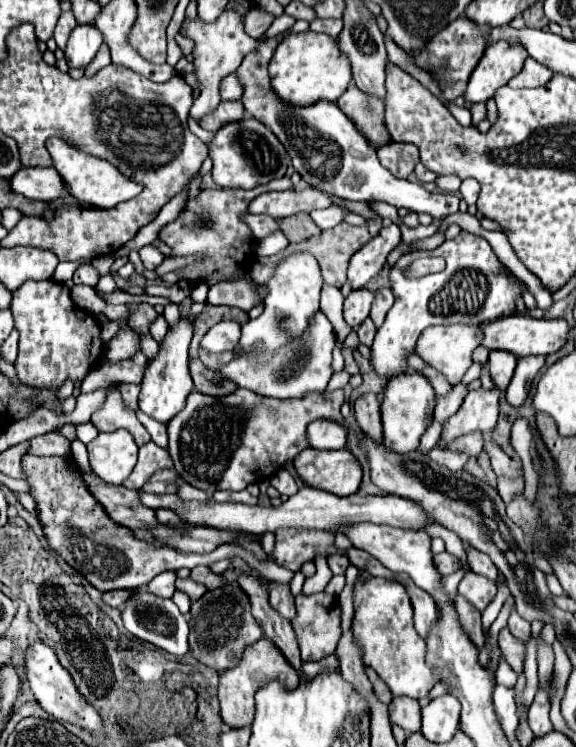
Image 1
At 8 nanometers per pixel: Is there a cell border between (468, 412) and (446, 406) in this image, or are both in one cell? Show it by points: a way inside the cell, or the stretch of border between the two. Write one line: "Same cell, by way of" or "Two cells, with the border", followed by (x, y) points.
Two cells, with the border (443, 427), (446, 425), (446, 422), (455, 413), (457, 413), (459, 407), (461, 407), (461, 405), (463, 404), (463, 401), (465, 400), (468, 391)

